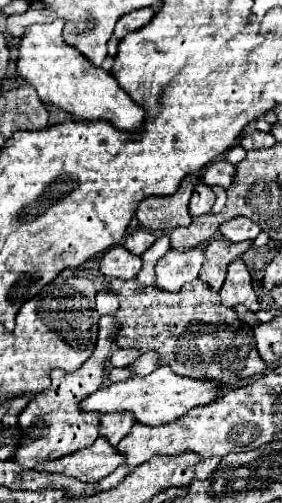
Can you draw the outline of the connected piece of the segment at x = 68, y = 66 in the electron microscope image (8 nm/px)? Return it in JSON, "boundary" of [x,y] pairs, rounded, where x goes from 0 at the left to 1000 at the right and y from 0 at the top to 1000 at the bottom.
{"boundary":[[[195,38],[188,46],[152,50],[110,50],[96,66],[74,74],[67,85],[67,121],[60,121],[60,145],[74,157],[110,165],[152,205],[181,205],[238,225],[252,225],[266,237],[358,237],[387,241],[401,252],[436,260],[493,260],[507,256],[514,221],[500,209],[486,209],[408,161],[394,141],[372,141],[358,133],[330,133],[273,97],[252,97],[230,89],[223,70],[223,42]]]}

